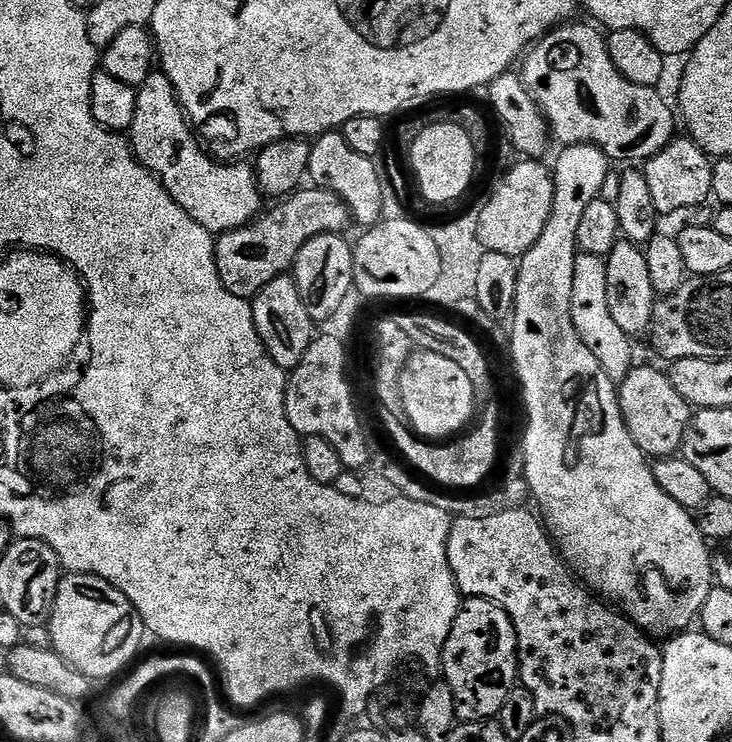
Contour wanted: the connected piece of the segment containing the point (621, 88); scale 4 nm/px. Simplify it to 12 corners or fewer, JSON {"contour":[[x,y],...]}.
{"contour":[[591,23],[522,60],[561,145],[649,160],[677,135],[655,88],[616,69]]}

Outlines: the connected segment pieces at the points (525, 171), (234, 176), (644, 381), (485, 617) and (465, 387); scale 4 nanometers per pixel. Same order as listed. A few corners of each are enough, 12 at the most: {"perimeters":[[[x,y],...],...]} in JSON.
{"perimeters":[[[519,161],[478,208],[485,252],[525,256],[554,206],[552,168]],[[154,70],[136,89],[140,165],[207,232],[261,215],[255,171],[208,155]],[[634,366],[618,384],[630,438],[675,456],[694,412],[667,371]],[[465,599],[444,643],[457,721],[499,717],[518,684],[506,610]],[[413,351],[403,415],[417,436],[463,433],[478,389],[458,362]]]}

